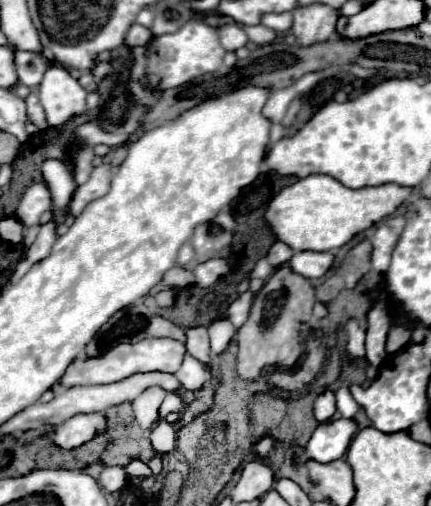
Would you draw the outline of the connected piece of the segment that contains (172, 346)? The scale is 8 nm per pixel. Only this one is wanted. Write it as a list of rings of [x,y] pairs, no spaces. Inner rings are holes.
[[[145,338],[137,344],[119,344],[101,356],[75,360],[61,378],[63,386],[91,386],[91,384],[111,384],[123,378],[129,378],[137,372],[169,372],[175,374],[181,368],[181,358],[185,358],[187,350],[183,342],[171,338]]]

